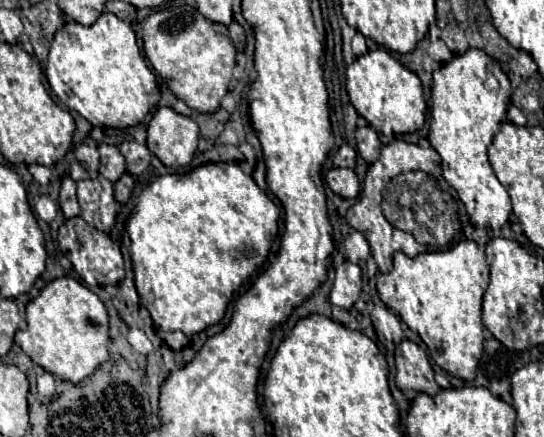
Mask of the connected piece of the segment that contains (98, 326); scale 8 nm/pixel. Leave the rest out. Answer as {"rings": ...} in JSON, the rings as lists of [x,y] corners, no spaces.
{"rings":[[[72,277],[50,281],[40,295],[28,303],[26,323],[28,327],[16,333],[16,343],[34,363],[64,381],[80,383],[110,357],[106,307],[96,293]]]}

